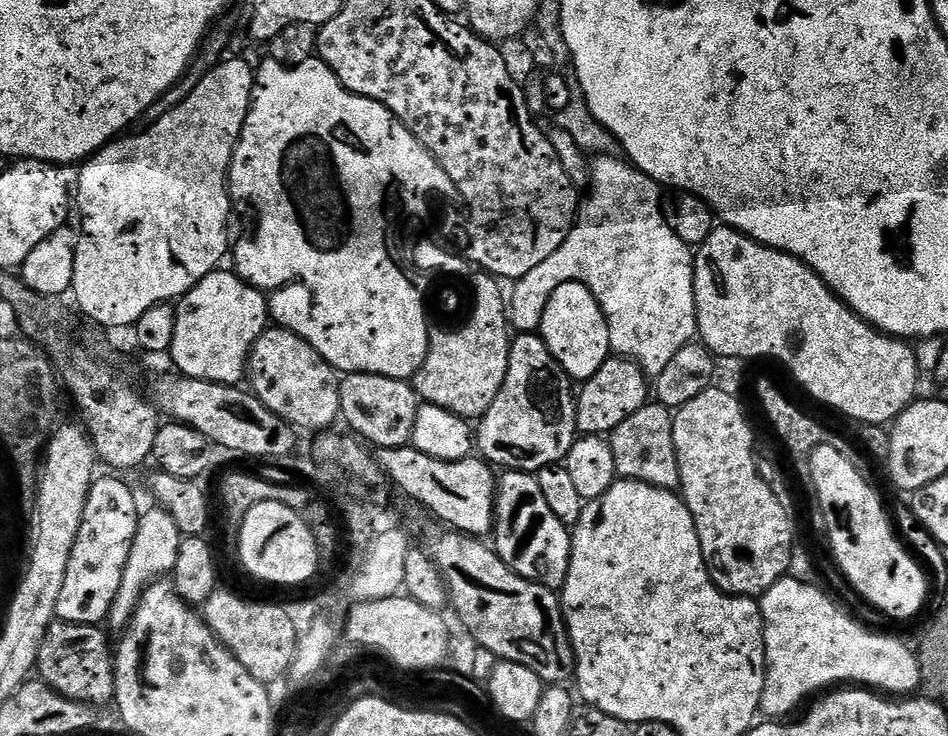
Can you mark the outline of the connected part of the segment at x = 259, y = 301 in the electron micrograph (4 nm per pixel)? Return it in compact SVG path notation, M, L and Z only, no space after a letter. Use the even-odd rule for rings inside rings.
M217 270L202 278L202 282L198 282L198 286L194 286L186 295L180 297L175 305L176 325L170 359L176 363L177 373L195 380L236 386L245 379L248 356L256 339L269 327L270 313L265 293L258 291L231 271L224 271Z

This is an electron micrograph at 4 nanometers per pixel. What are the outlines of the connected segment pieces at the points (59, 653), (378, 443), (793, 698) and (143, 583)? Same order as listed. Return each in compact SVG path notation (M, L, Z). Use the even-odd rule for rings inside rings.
M53 620L38 650L36 672L39 679L66 699L77 700L79 704L111 705L116 698L116 666L114 648L108 645L107 634L103 627L95 624Z
M353 372L345 375L340 382L340 416L357 432L355 435L361 441L369 440L373 449L409 447L414 434L414 418L421 403L415 387L407 380Z
M789 578L779 580L774 582L774 586L770 586L770 590L766 590L764 595L759 597L758 603L760 605L760 613L764 619L764 657L768 663L768 673L766 674L766 682L764 683L764 693L762 694L762 702L760 703L760 712L763 715L768 715L772 720L778 720L787 716L784 716L795 710L804 699L807 698L811 692L816 692L819 688L824 688L823 690L831 689L833 686L840 686L843 680L853 680L853 685L856 686L867 686L872 690L879 690L884 694L896 694L892 692L904 692L900 694L912 694L916 687L922 684L920 679L920 662L915 651L912 652L903 644L900 640L895 640L892 636L879 636L876 632L867 632L860 624L855 624L850 617L844 612L839 612L836 609L836 604L827 596L824 592L819 592L816 589L817 585L815 583L803 584L802 582L794 581ZM812 616L816 616L816 644L812 644Z
M152 506L149 512L147 509L141 515L138 530L134 534L132 549L126 562L126 570L122 574L122 584L118 586L118 594L114 594L114 606L110 606L110 614L106 621L109 629L123 630L127 628L144 591L157 580L175 573L181 539L174 518L170 518L170 514L163 508Z

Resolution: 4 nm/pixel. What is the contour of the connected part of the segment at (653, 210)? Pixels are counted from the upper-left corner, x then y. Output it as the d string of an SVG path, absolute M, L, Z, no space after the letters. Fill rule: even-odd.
M598 156L591 161L591 178L590 194L592 194L592 197L585 204L583 201L581 212L577 215L576 222L573 224L566 242L562 242L562 246L558 246L558 250L554 250L554 254L550 254L550 258L546 258L546 262L542 262L542 266L534 266L534 270L530 270L530 274L526 274L522 279L515 281L513 288L516 289L510 292L506 300L508 323L520 334L536 332L542 322L542 314L548 301L549 292L558 290L558 286L562 286L566 282L585 284L594 293L596 301L600 303L600 309L604 311L604 317L610 330L612 352L615 355L623 356L626 360L632 360L640 367L645 376L655 378L658 374L662 374L662 370L666 370L667 364L674 358L674 354L678 354L678 350L682 350L682 346L693 343L698 336L696 330L696 303L694 302L694 252L689 244L682 242L682 238L678 238L678 234L674 234L674 230L668 224L662 204L660 208L661 185L657 184L651 176L641 172L639 168L625 162L623 159L614 156Z

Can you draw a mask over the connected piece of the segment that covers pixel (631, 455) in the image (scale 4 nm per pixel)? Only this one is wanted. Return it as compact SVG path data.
M649 402L610 433L608 445L610 450L614 450L614 466L619 479L642 482L655 488L679 489L680 471L678 454L674 450L673 415L673 409Z

